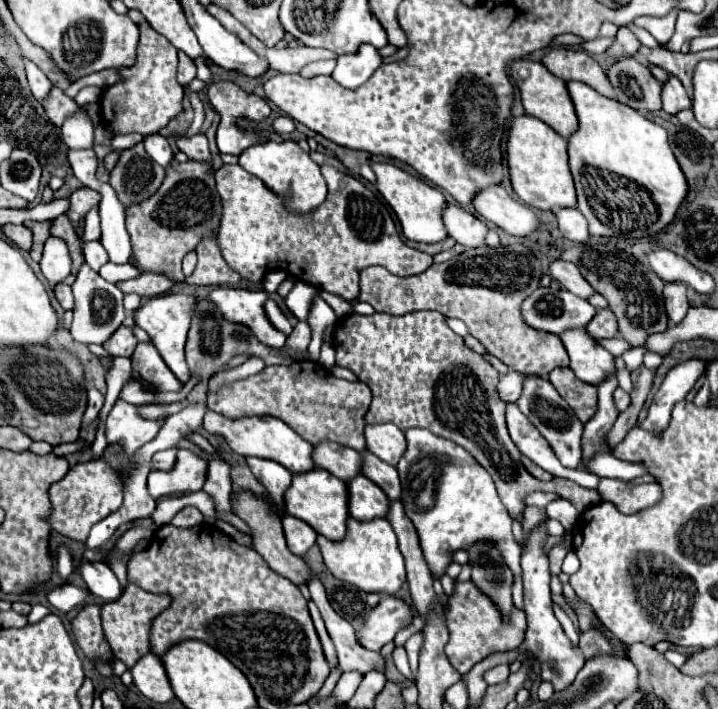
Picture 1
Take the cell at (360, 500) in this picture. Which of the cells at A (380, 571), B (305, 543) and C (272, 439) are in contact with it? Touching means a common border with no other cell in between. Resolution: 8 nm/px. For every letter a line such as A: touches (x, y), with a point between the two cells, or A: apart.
A: touches (368, 520)
B: apart
C: apart

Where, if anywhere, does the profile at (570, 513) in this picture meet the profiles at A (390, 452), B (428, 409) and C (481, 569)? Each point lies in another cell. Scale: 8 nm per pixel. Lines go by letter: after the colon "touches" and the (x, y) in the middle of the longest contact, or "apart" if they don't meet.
A: apart
B: touches (571, 504)
C: apart

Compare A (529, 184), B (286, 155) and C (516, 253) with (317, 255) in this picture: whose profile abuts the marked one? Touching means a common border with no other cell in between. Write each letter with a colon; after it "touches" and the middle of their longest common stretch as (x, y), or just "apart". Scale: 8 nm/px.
A: apart
B: touches (279, 196)
C: touches (390, 273)

